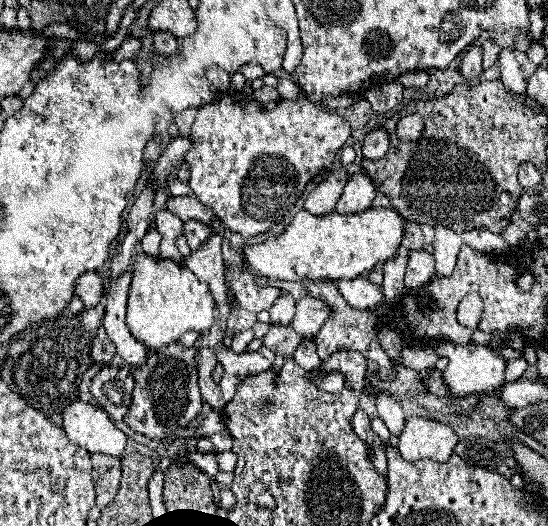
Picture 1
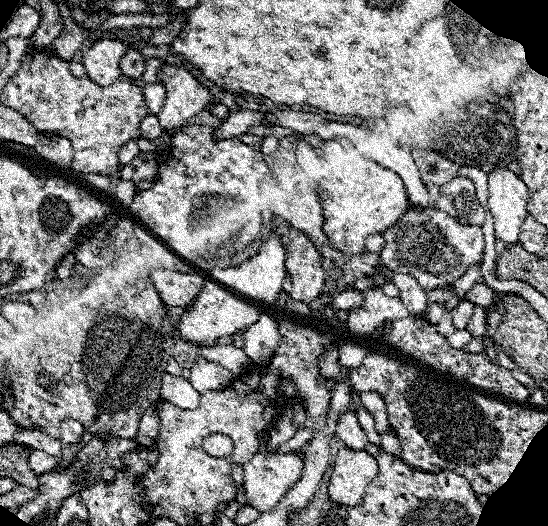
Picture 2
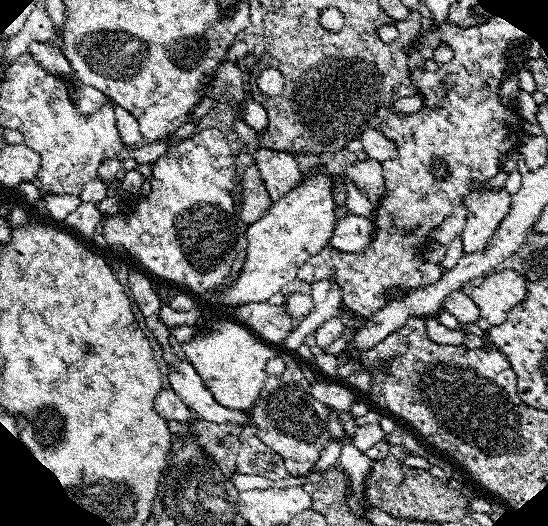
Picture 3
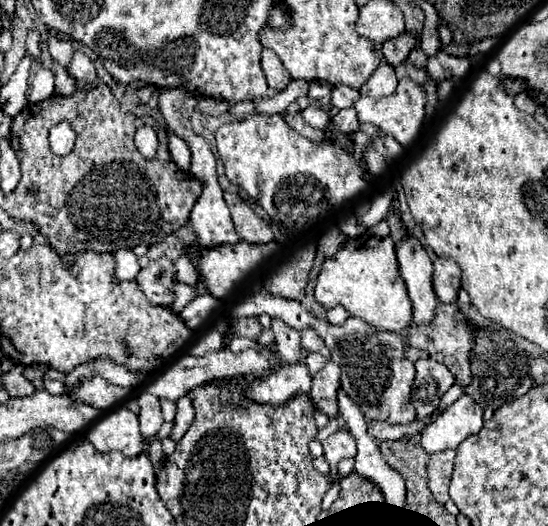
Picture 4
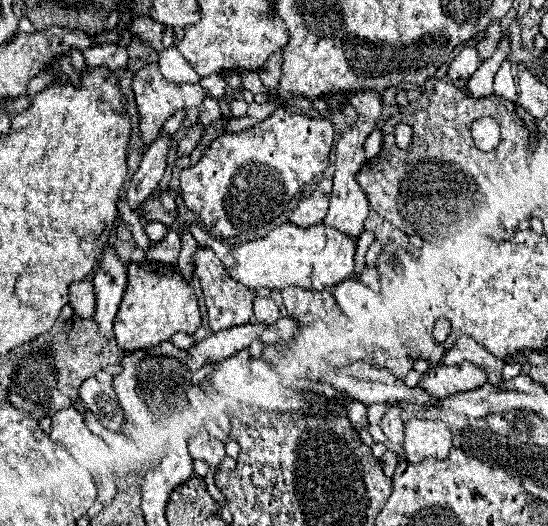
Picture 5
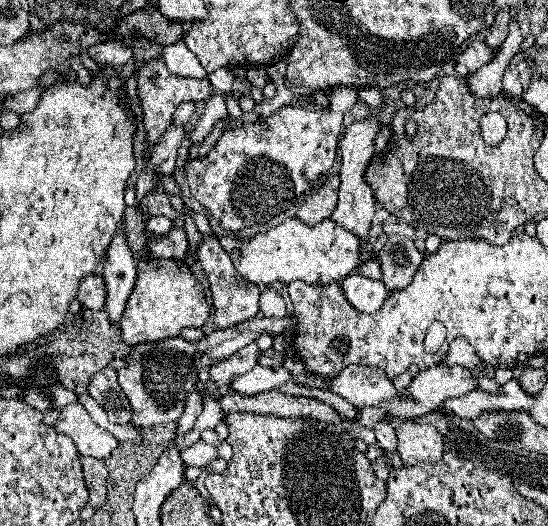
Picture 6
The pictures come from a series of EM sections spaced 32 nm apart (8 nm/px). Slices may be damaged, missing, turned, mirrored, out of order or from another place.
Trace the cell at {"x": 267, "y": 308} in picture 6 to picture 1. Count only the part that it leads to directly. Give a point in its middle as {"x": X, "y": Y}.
{"x": 282, "y": 313}

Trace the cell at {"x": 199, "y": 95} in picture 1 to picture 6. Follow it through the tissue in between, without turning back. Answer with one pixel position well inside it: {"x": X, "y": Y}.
{"x": 160, "y": 92}

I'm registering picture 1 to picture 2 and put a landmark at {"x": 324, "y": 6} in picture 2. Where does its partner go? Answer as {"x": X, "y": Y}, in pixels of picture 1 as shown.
{"x": 23, "y": 176}

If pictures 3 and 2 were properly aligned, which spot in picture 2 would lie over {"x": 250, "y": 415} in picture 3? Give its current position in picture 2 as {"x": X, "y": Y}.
{"x": 414, "y": 203}

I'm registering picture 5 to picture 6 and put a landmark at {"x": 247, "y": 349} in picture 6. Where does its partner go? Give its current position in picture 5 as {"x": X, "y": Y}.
{"x": 240, "y": 355}

